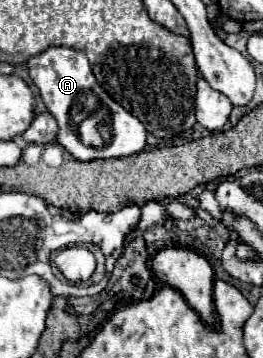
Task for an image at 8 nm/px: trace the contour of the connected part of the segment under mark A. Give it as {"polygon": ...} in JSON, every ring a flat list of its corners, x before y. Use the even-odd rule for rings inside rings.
{"polygon":[[49,47,37,57,31,57,27,61,29,75,33,83,37,85,43,103,47,105,49,113,59,123,59,135,57,141,77,159,77,161,93,161,93,159,109,159,109,157,127,157,133,153,141,153,147,145,147,129,143,123,127,113,119,103,115,103,107,93,97,89,97,79,91,73,89,61,83,51,67,49,67,47],[91,115,99,115,99,123,105,121,105,127,109,129,109,141,103,139,97,143,83,143,79,123]]}

